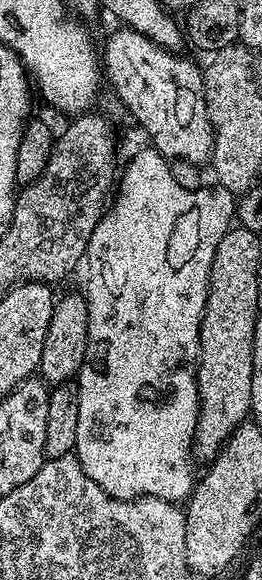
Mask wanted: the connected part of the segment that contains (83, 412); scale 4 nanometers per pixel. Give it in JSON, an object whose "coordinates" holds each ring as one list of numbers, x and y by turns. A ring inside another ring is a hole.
{"coordinates":[[143,146,143,151,138,151,126,163,126,168,121,168,120,178,116,183,116,194,113,196,112,202,109,204,108,210,103,214,102,220,96,225,96,229,92,233,92,237,86,246,84,256,84,268,86,267,86,288,84,294,86,296,86,304,88,305,88,349,84,353,84,361,79,369,76,382,78,384,78,400,80,401,80,425,76,425,76,445,73,454,78,456,80,465,84,469,84,473,88,473,88,477,92,477,92,481,96,481,96,485,100,485,100,489,104,489,104,493,108,493,114,499,141,499,143,495,151,495,157,499,167,499,170,503,178,503,185,500,193,491,196,482,196,474,194,475,195,456,192,454,194,449,194,434,196,433,196,425,198,424,198,380,196,372,198,369,198,342,200,341,200,325,202,324,202,314,206,308,206,298,210,296,210,270,212,269,212,261,216,257,216,249,220,245,220,241,224,241,228,225,226,223,226,209,228,207,236,207,235,192,229,191,226,195,218,195,213,189,201,189,193,191,192,189,184,189,180,185,176,185,176,180,170,172,171,160,160,152,154,150,153,147]]}

